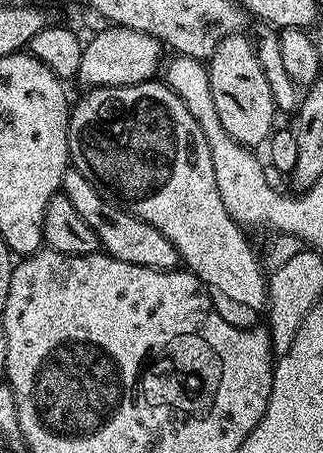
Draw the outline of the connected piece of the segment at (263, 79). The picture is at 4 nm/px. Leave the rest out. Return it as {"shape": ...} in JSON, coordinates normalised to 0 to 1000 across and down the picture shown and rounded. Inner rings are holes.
{"shape":[[[752,73],[697,79],[669,99],[641,150],[666,236],[693,285],[734,313],[796,325],[796,318],[817,318],[830,309],[851,276],[845,263],[858,256],[858,238],[827,170],[802,143],[793,106],[780,88],[759,79]]]}

